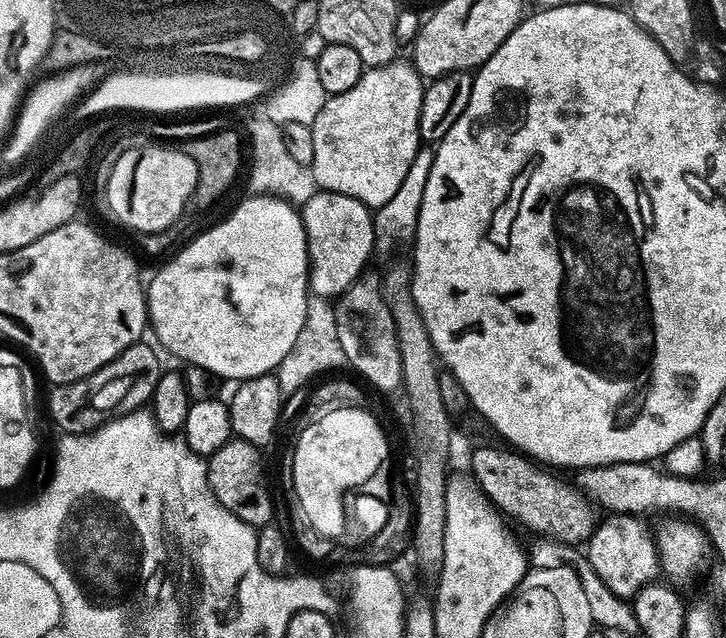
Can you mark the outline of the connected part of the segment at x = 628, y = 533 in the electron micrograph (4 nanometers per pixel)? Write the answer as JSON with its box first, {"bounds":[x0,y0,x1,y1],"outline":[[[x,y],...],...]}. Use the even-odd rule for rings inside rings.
{"bounds":[586,514,661,597],"outline":[[[612,514],[604,519],[597,523],[595,532],[586,542],[586,557],[594,572],[614,595],[635,597],[636,593],[661,575],[660,555],[656,553],[653,535],[649,529],[648,532],[644,529],[644,524],[640,521],[643,519],[632,514]]]}

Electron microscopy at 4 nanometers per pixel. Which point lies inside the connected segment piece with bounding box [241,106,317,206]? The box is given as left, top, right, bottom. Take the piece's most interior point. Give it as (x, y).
(273, 171)

